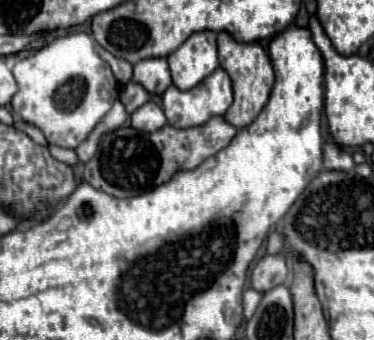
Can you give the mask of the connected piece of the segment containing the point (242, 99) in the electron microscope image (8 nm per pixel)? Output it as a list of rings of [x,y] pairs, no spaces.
[[[220,32],[218,58],[220,58],[220,66],[230,74],[234,86],[234,102],[226,112],[226,120],[238,130],[246,128],[268,102],[270,90],[274,86],[274,70],[272,70],[270,56],[264,50],[264,46],[260,46],[258,42],[238,42],[228,32]]]

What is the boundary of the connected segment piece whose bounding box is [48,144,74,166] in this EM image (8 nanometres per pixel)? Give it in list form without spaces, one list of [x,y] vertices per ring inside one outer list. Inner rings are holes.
[[[48,144],[48,148],[50,148],[50,154],[52,154],[54,158],[58,158],[58,160],[62,160],[62,162],[74,166],[74,154],[72,154],[70,150],[60,148],[60,146],[52,146],[52,144]]]

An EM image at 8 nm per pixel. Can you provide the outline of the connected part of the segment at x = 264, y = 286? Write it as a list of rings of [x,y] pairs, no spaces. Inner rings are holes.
[[[266,254],[252,270],[250,286],[254,290],[272,290],[288,278],[288,262],[282,254]]]

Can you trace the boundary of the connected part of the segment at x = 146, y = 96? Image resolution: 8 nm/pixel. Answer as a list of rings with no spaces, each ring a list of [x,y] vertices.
[[[128,82],[128,84],[122,88],[122,92],[120,92],[120,100],[124,102],[124,106],[126,106],[128,112],[134,112],[138,106],[146,104],[150,98],[152,98],[152,94],[146,92],[146,90],[144,90],[140,84],[136,84],[136,82]]]

